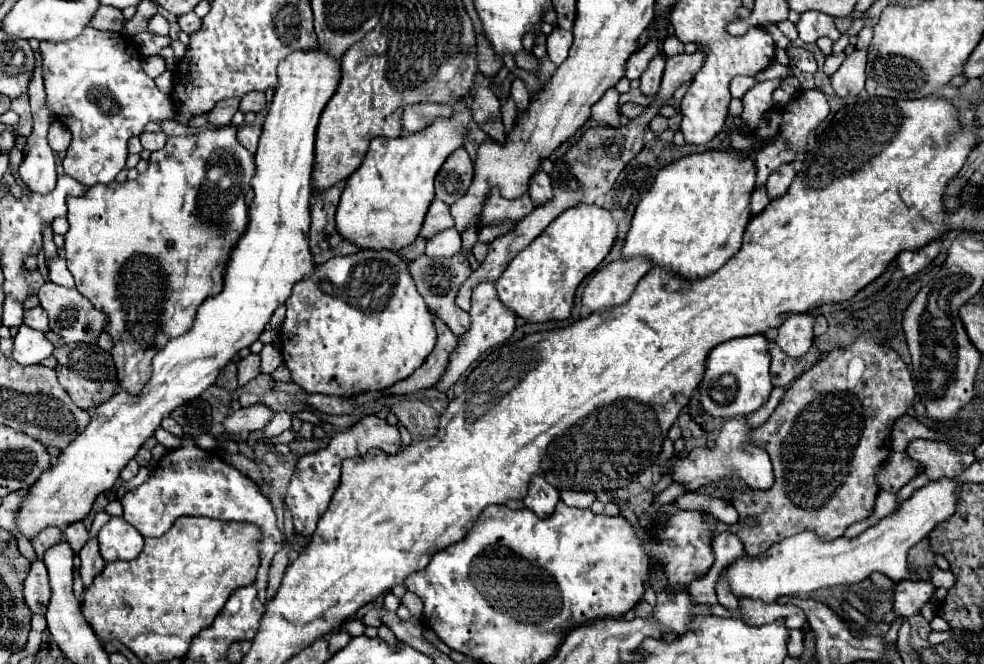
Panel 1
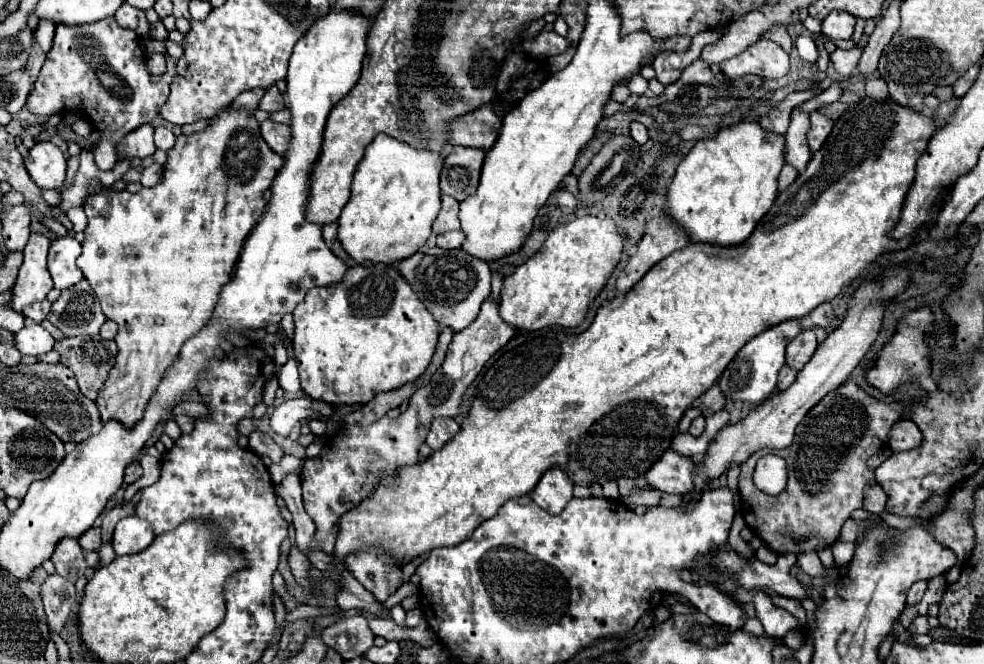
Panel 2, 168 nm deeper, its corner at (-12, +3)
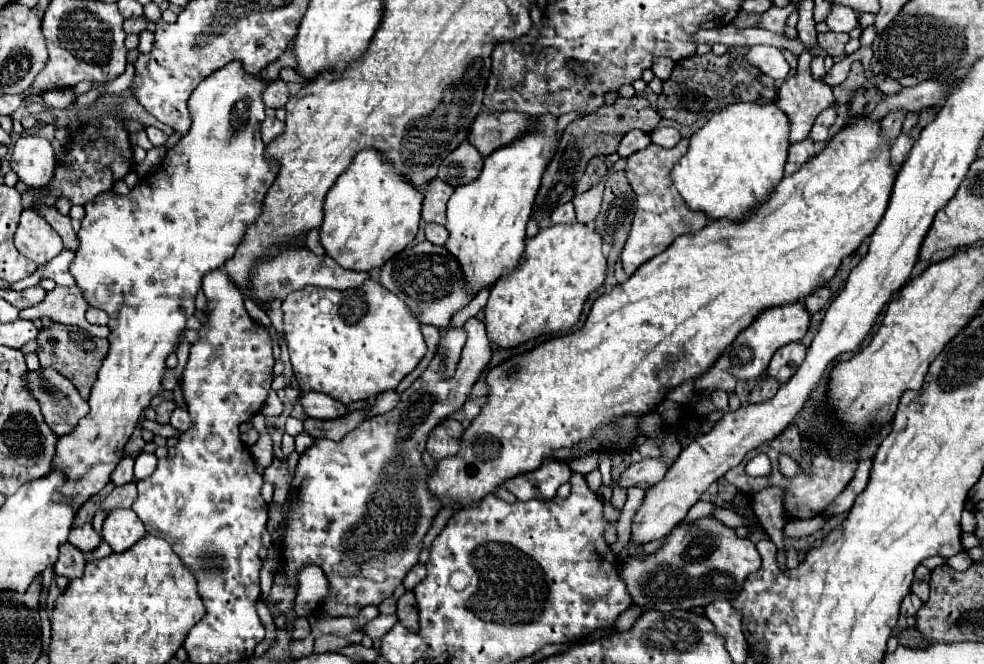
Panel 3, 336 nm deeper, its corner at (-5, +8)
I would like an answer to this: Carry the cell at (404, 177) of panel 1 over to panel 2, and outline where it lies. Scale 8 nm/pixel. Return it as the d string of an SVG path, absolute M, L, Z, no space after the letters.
M378 135L368 147L362 161L356 167L352 179L352 195L338 217L338 239L356 265L392 265L414 255L430 237L432 223L440 211L440 165L444 157L428 149L412 149L410 145L390 137Z

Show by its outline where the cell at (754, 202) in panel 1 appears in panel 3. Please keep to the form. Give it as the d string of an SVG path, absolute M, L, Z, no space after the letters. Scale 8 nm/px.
M807 138L807 140L803 140L803 144L793 144L791 148L789 148L789 162L799 162L799 164L803 164L803 162L807 162L811 156L815 156L815 152L817 152L817 144L811 144L811 140Z

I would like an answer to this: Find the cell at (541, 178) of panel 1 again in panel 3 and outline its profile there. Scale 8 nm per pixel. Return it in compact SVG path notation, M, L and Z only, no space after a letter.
M565 202L563 206L557 206L551 214L551 220L553 224L569 224L569 222L575 222L575 210L573 210L573 204L571 202Z

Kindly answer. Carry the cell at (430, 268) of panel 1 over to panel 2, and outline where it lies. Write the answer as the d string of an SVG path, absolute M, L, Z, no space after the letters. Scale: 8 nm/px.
M422 247L412 257L402 259L396 267L402 271L402 277L410 283L414 293L418 293L420 301L434 315L434 319L452 331L462 331L468 327L476 319L484 299L490 295L490 265L468 255L464 249L444 251L440 247Z

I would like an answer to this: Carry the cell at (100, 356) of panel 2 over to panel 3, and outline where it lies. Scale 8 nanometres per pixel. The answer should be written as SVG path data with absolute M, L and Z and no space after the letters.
M53 324L51 328L43 328L37 336L37 342L39 342L37 356L41 360L41 366L59 370L65 378L69 378L73 382L73 386L79 390L79 394L87 400L91 386L97 378L97 370L101 368L101 362L107 356L109 342L105 338L91 336L87 330L81 330L75 326L63 326L63 324Z

